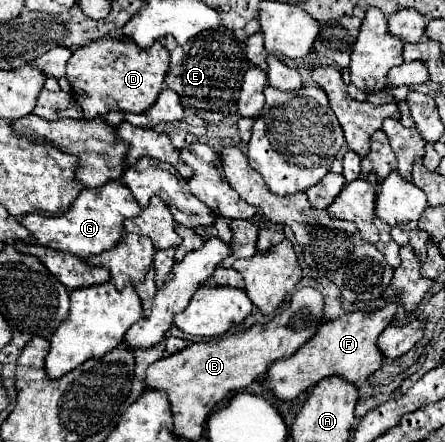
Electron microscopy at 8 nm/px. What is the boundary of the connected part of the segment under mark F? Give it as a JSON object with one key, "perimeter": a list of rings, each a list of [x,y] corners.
{"perimeter":[[[389,302],[375,312],[349,312],[337,320],[325,322],[315,338],[303,344],[291,358],[277,360],[269,366],[265,386],[273,390],[277,398],[293,400],[299,396],[299,392],[313,388],[321,378],[327,376],[341,376],[355,384],[365,382],[383,366],[385,356],[377,348],[377,338],[395,320],[395,312],[397,304]]]}

